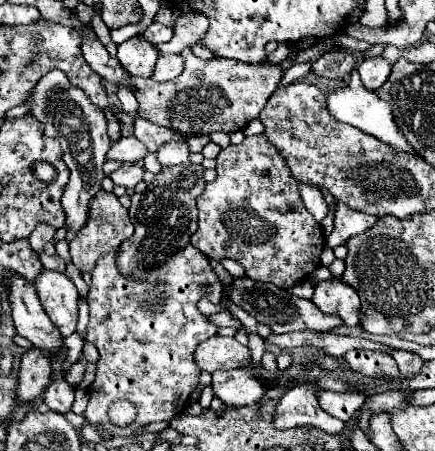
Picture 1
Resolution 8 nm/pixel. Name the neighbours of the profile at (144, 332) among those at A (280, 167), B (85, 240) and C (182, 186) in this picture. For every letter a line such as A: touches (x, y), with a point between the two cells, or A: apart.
A: touches (199, 250)
B: touches (101, 256)
C: touches (150, 269)

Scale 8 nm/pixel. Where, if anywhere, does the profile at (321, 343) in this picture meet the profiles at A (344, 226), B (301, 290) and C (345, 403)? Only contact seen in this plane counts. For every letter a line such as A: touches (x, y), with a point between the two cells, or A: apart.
A: apart
B: apart
C: apart

